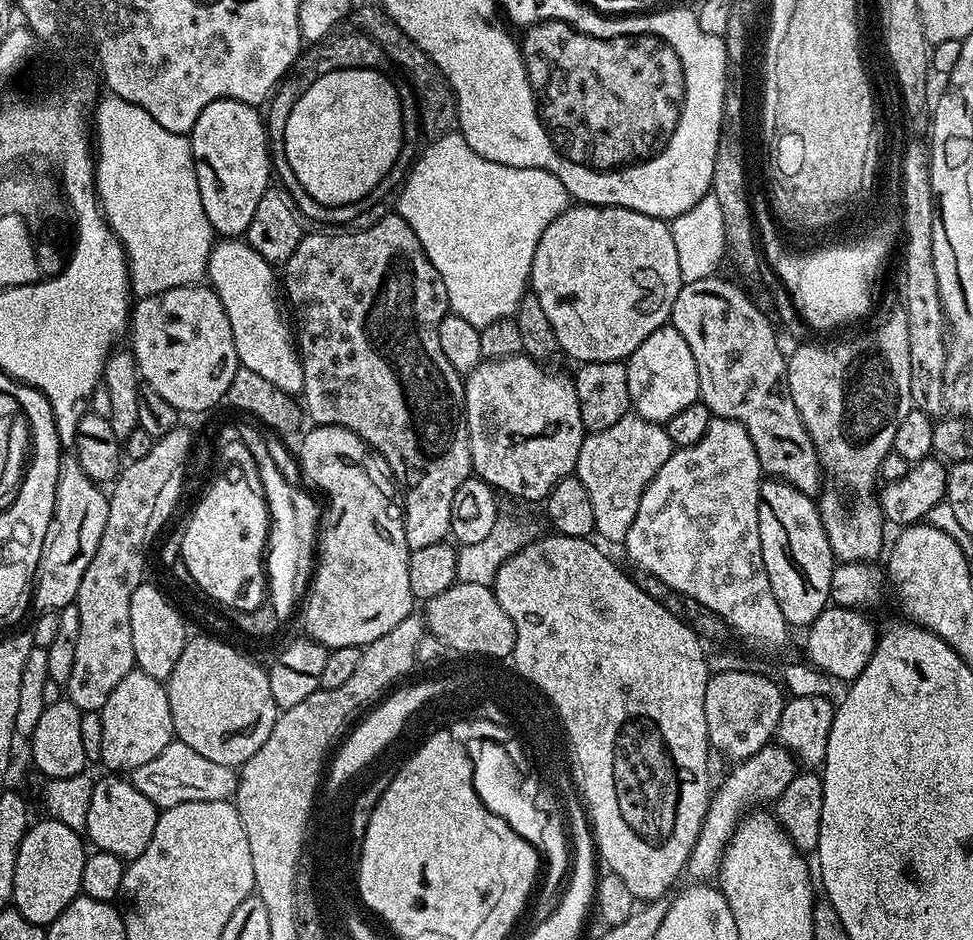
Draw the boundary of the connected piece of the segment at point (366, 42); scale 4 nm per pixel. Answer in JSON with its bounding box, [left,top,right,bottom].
[266,34,386,226]

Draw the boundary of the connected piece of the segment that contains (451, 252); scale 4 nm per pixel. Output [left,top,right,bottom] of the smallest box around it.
[398,130,570,329]

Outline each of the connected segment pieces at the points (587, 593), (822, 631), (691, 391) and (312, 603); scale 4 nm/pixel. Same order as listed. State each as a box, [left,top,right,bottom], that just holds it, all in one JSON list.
[[490,534,714,902],[806,606,878,682],[626,326,700,425],[298,424,414,650]]

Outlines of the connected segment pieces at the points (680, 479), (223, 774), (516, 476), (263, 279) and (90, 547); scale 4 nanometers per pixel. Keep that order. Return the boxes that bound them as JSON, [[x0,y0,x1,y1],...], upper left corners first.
[[622,416,790,648],[130,739,238,810],[464,355,585,501],[206,238,304,394],[30,455,108,610]]

